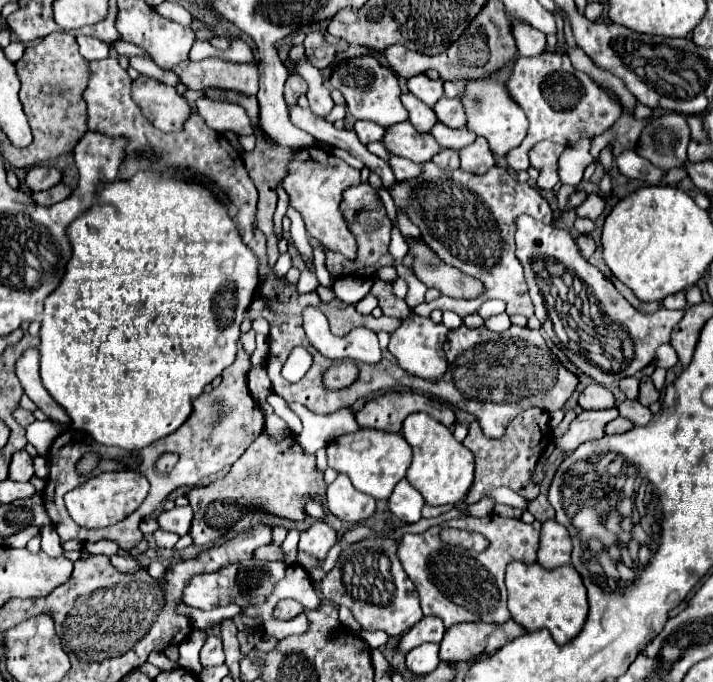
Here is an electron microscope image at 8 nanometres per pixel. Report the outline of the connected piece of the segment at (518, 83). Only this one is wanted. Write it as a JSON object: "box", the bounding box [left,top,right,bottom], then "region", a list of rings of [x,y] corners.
{"box":[507,51,621,171],"region":[[[543,51],[535,57],[519,57],[507,81],[507,87],[511,97],[523,107],[529,119],[527,137],[517,149],[509,151],[507,157],[507,163],[515,171],[529,167],[527,153],[535,143],[549,139],[553,143],[571,145],[583,131],[589,133],[589,137],[601,135],[621,117],[619,101],[605,93],[605,89],[595,81],[591,81],[589,75],[577,71],[565,53]]]}

